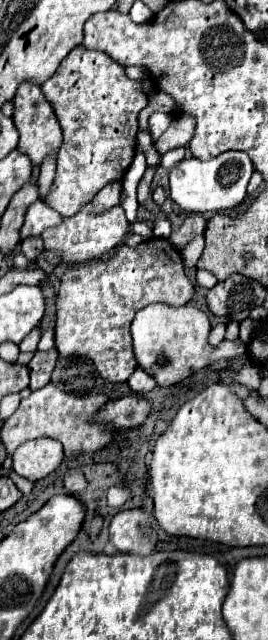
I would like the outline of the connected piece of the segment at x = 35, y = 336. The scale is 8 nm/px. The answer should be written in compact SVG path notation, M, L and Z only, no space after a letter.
M37 325L33 329L33 333L29 333L21 343L19 343L19 349L21 351L35 351L37 349L37 343L39 343L39 337L41 337L41 327Z

